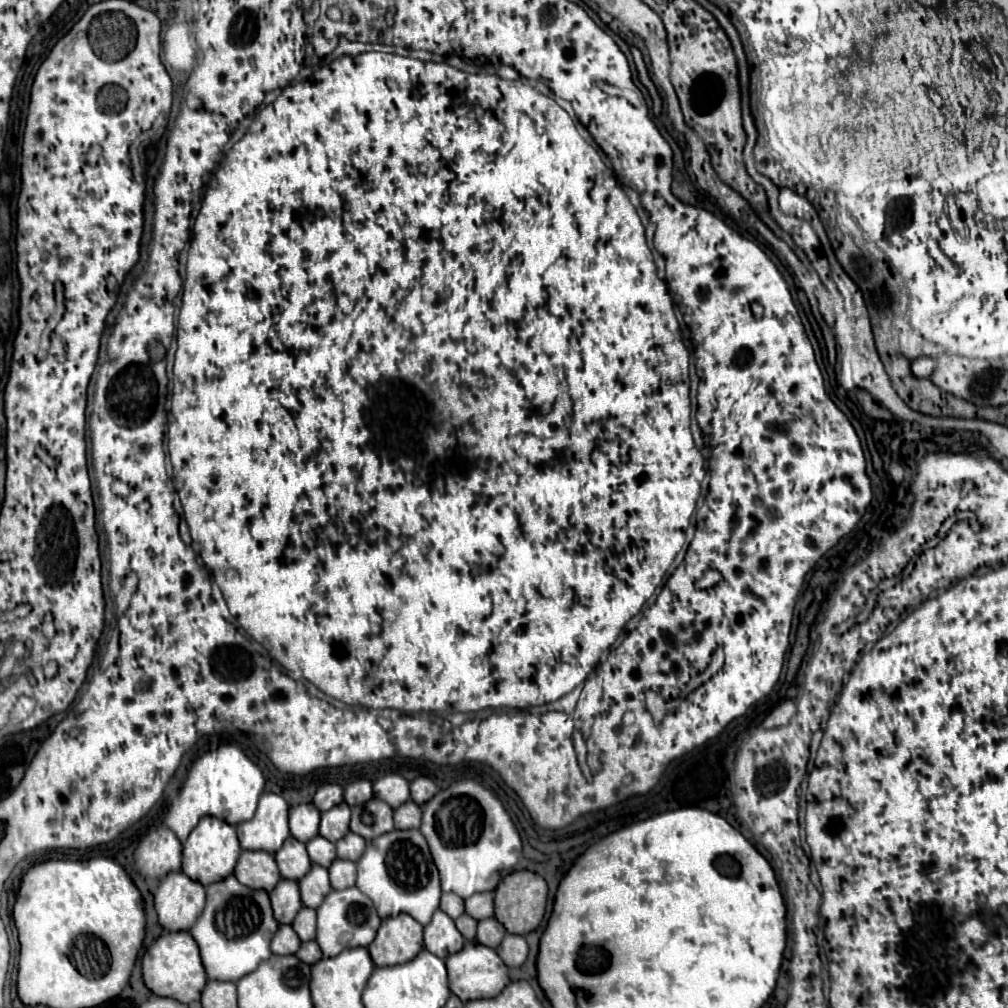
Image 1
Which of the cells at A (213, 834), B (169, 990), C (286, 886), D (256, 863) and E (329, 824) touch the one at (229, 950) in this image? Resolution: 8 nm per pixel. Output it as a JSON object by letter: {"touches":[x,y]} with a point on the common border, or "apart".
{"A":{"touches":[219,880]},"B":{"touches":[199,953]},"C":{"touches":[272,909]},"D":{"touches":[248,885]},"E":"apart"}

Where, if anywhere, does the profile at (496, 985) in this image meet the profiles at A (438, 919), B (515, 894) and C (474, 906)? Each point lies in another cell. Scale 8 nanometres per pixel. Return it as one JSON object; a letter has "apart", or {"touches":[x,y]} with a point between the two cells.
{"A":{"touches":[457,952]},"B":"apart","C":"apart"}

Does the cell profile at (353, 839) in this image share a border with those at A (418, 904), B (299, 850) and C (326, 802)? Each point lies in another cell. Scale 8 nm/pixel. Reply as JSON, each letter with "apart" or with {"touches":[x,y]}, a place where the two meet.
{"A":{"touches":[363,852]},"B":"apart","C":"apart"}

